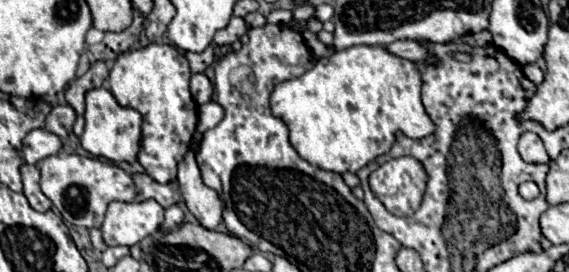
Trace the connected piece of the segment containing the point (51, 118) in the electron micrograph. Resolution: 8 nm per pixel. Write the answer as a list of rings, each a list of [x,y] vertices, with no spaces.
[[[64,104],[64,106],[54,106],[52,112],[46,116],[46,130],[54,132],[60,138],[66,138],[72,132],[76,120],[76,112],[72,110],[72,106]]]

